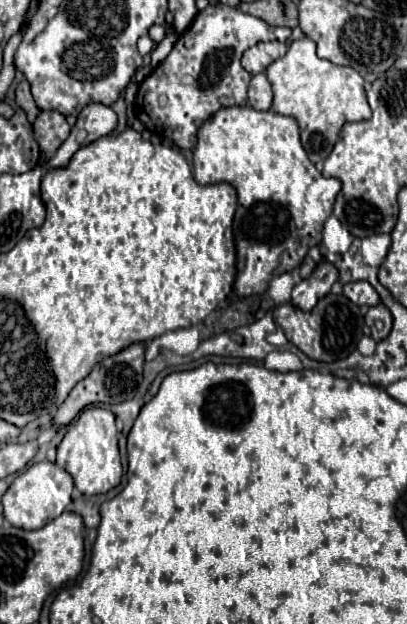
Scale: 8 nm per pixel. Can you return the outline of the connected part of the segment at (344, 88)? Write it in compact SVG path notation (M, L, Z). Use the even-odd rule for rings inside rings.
M309 37L293 41L285 57L267 67L267 77L273 85L273 111L297 119L303 149L313 163L323 161L331 153L343 123L371 119L363 77L351 67L339 67L327 59L319 59L315 43Z

